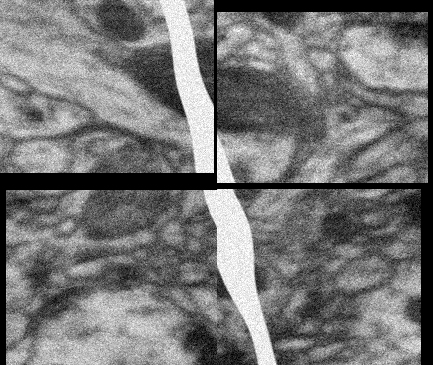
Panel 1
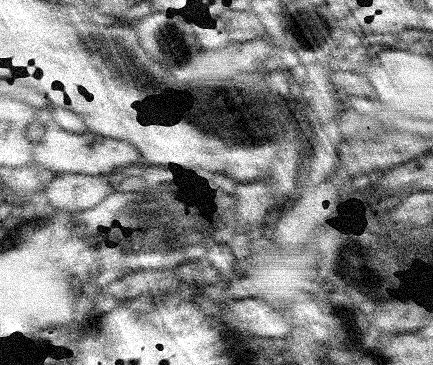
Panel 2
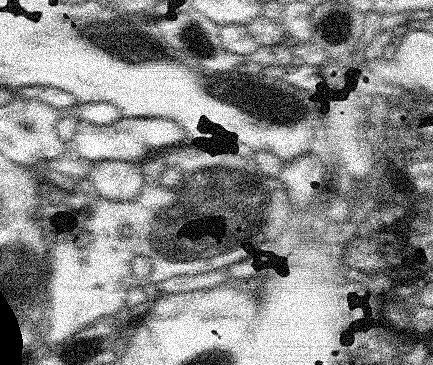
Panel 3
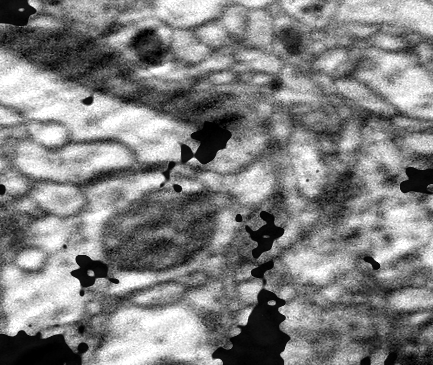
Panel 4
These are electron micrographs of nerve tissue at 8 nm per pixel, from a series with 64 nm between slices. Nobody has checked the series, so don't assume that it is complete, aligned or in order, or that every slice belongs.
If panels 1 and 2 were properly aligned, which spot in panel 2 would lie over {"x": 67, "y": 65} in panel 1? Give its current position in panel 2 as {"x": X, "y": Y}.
{"x": 124, "y": 102}

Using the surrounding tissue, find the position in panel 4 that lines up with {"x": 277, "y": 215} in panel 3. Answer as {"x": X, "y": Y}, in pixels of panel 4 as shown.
{"x": 220, "y": 230}

